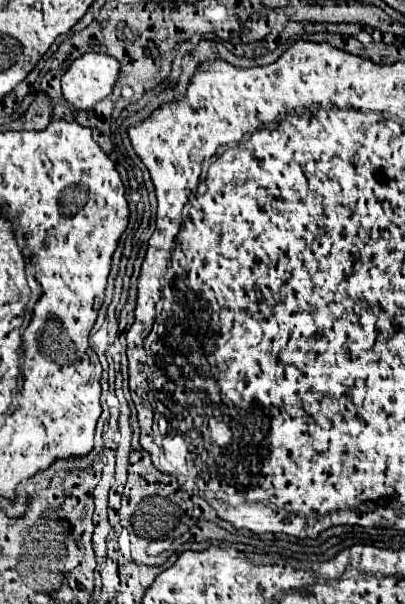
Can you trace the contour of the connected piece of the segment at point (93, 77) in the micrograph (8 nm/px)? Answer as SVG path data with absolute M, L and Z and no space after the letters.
M88 52L76 58L62 76L64 98L80 110L90 110L106 98L120 74L120 62L108 54Z

